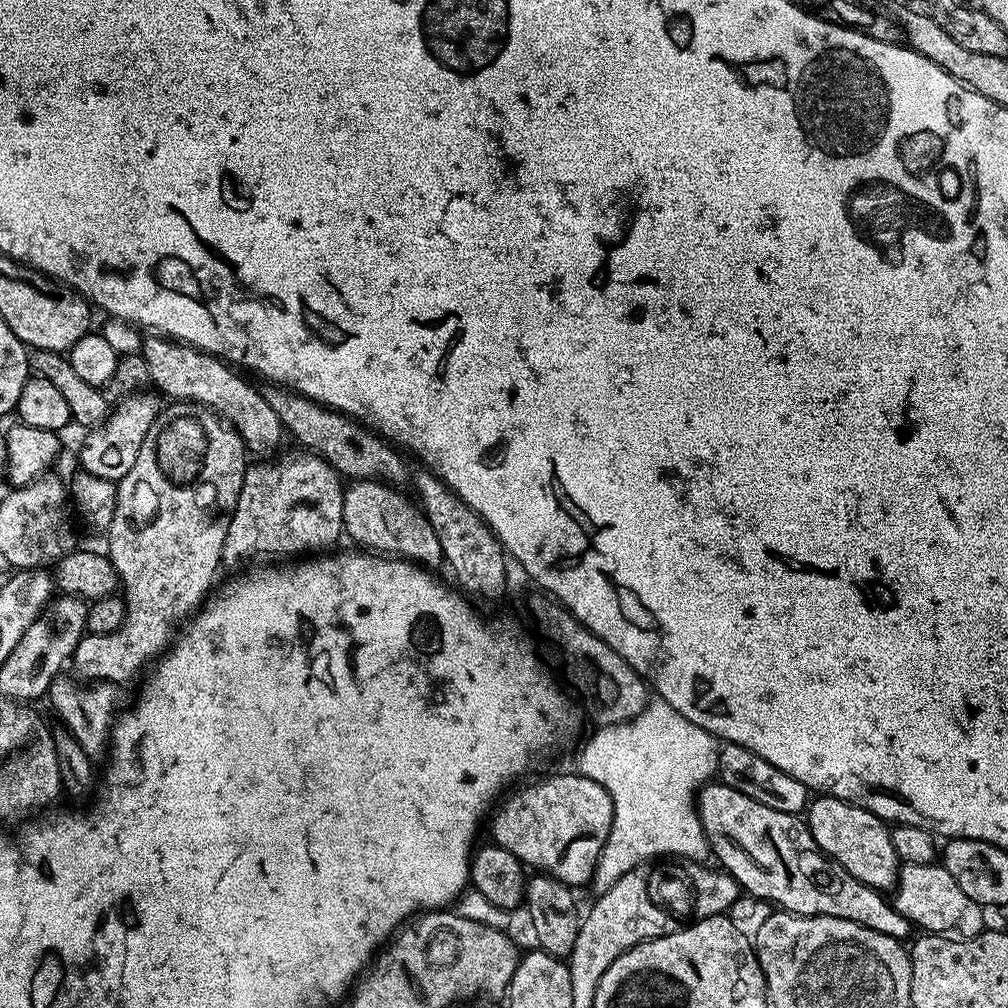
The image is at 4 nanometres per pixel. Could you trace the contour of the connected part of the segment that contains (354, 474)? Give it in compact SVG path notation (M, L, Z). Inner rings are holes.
M266 384L260 391L266 402L273 407L274 414L277 414L285 431L300 443L297 445L322 457L341 477L349 481L378 480L399 489L405 487L407 480L409 483L410 472L408 476L408 468L399 456L401 453L371 427L335 412L327 405L314 403L281 385Z

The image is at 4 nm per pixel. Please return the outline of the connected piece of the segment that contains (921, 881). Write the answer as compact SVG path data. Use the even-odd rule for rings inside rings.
M940 862L903 865L890 902L896 907L898 914L902 914L913 926L928 934L969 940L986 928L985 909L978 902L974 902L970 894L962 891L962 886L954 882L954 877Z

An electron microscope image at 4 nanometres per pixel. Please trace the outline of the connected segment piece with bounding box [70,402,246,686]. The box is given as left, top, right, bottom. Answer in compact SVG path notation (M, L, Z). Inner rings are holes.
M172 402L169 405L146 434L146 442L142 442L134 466L130 466L128 473L116 484L116 509L112 524L106 530L106 555L122 585L126 618L118 630L101 636L85 634L78 642L70 664L76 667L75 675L85 676L88 682L123 685L123 680L134 679L169 651L178 629L213 591L212 579L216 576L216 568L221 567L226 530L230 530L230 518L244 481L244 440L223 416L202 404Z

